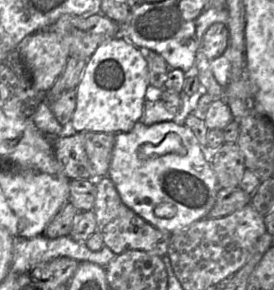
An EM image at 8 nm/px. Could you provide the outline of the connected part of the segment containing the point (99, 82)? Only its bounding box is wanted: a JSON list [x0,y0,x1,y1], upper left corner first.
[70,38,149,134]

